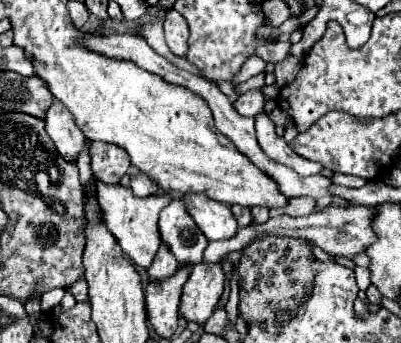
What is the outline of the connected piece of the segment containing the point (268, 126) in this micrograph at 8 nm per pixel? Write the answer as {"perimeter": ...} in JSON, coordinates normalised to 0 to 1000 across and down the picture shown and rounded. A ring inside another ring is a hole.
{"perimeter":[[[646,332],[636,344],[636,379],[641,379],[641,408],[651,437],[681,466],[696,472],[726,496],[736,496],[746,513],[781,513],[781,507],[800,507],[805,484],[776,466],[761,466],[751,455],[741,455],[721,420],[686,391],[686,362],[671,350],[666,332]]]}

